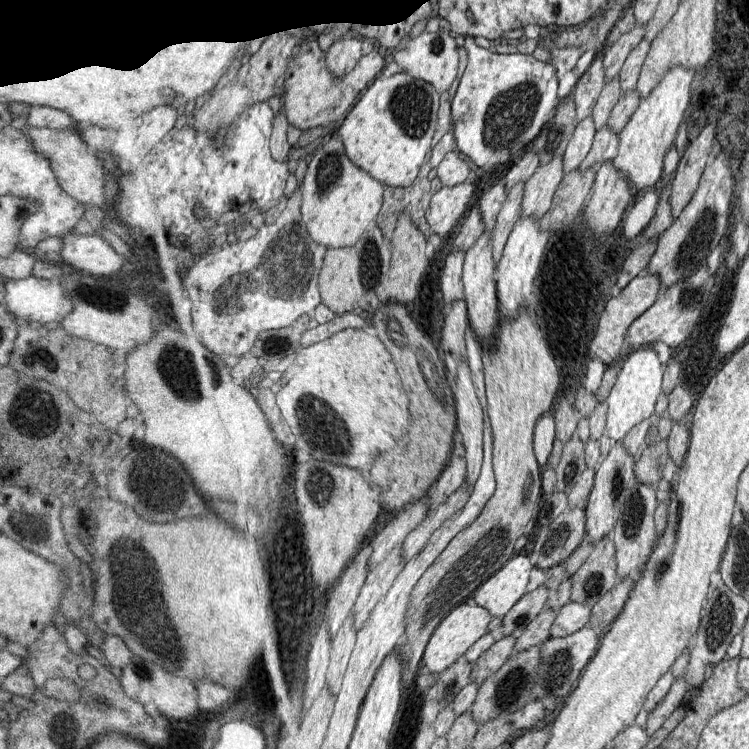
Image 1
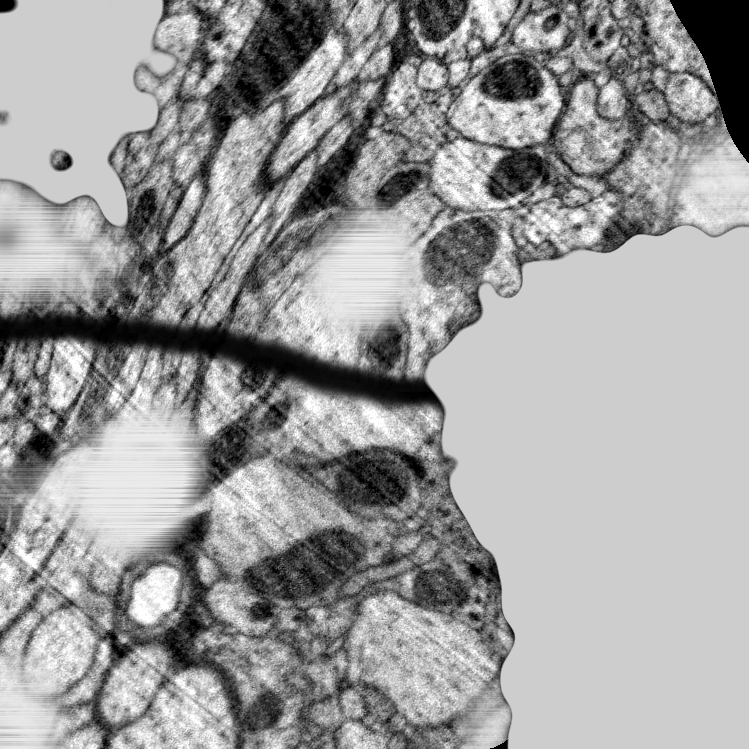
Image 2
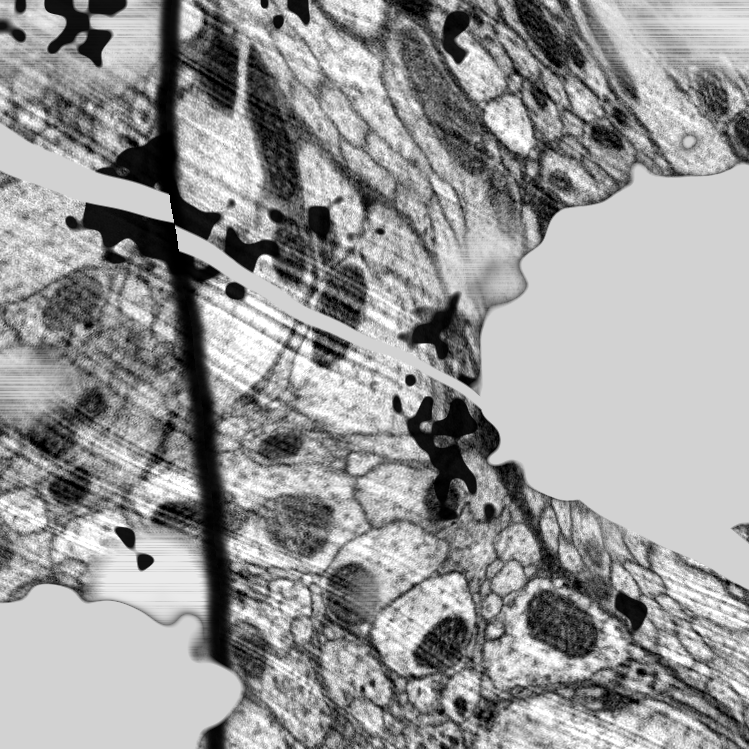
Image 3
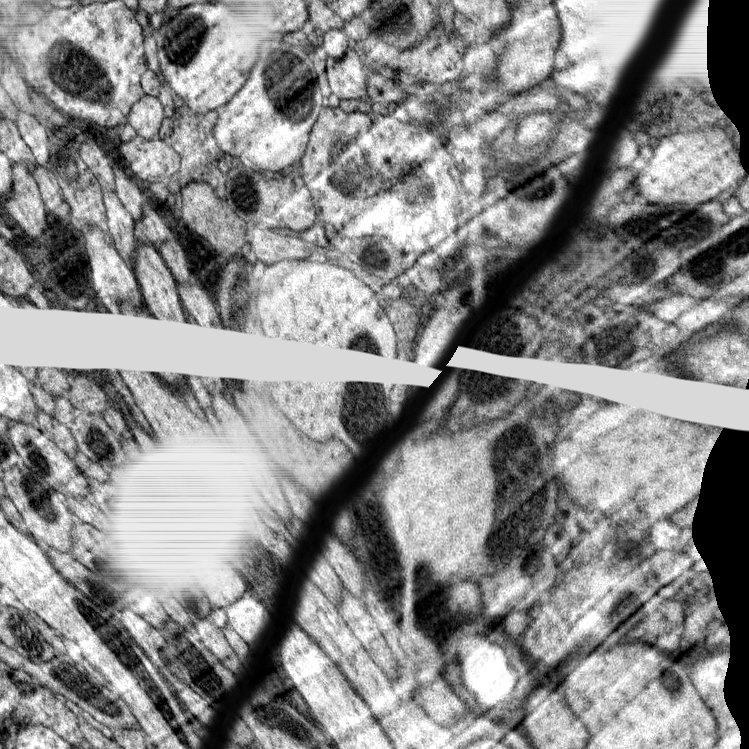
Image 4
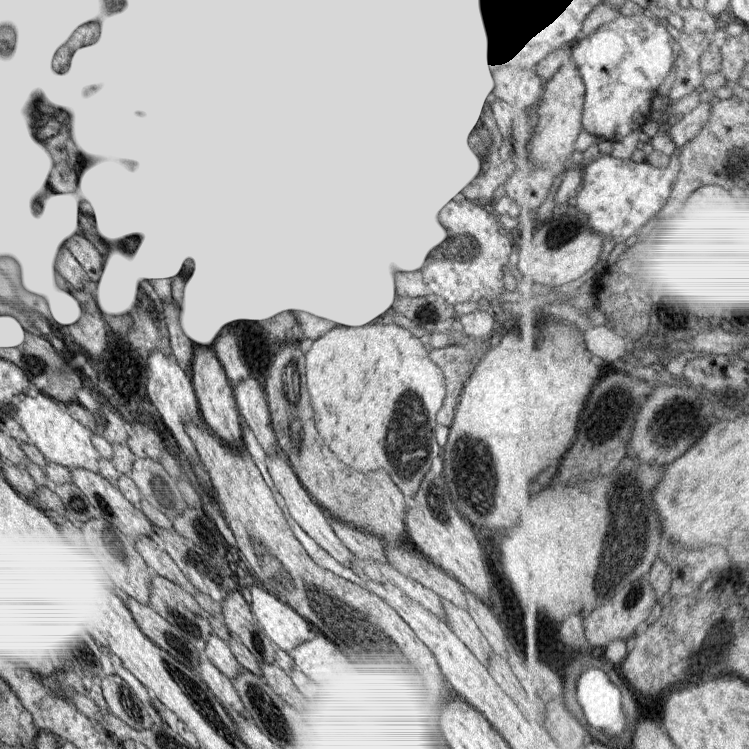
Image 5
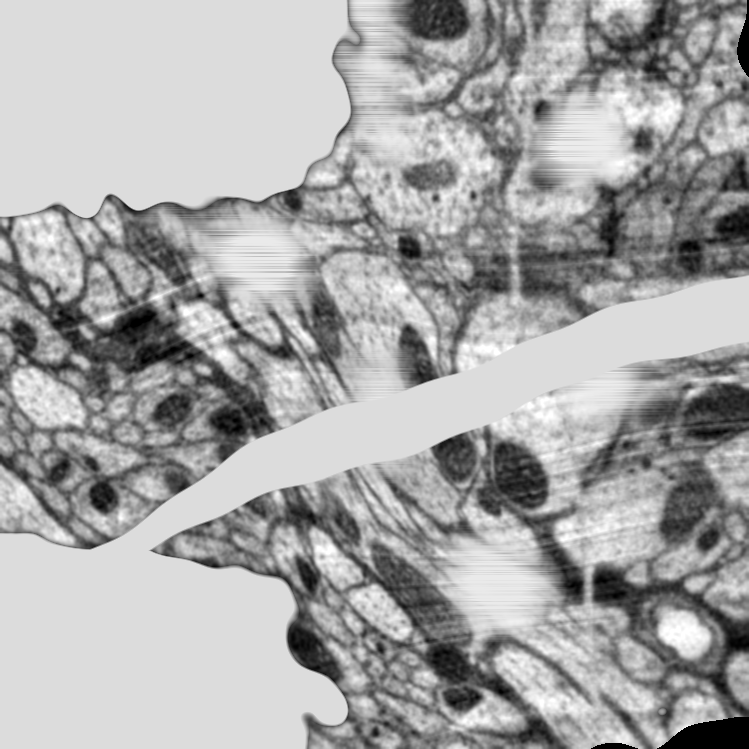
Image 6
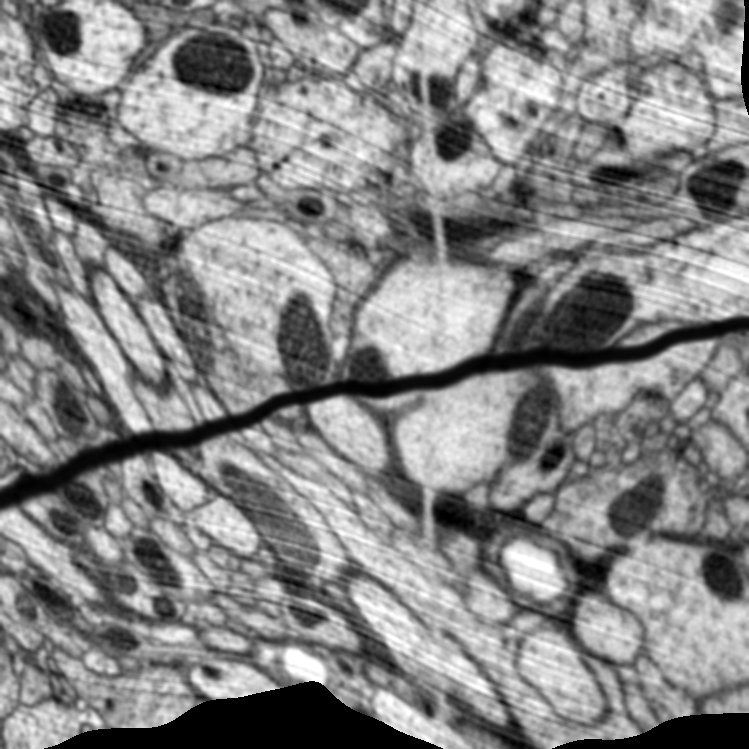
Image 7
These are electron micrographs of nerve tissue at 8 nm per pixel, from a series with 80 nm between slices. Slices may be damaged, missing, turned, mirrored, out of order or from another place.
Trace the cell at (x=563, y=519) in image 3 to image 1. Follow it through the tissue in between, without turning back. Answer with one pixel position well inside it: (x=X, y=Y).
(x=509, y=211)

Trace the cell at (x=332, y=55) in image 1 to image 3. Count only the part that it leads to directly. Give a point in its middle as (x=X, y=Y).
(x=373, y=718)

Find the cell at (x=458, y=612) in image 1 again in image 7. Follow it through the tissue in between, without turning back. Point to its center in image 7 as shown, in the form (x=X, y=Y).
(x=222, y=520)

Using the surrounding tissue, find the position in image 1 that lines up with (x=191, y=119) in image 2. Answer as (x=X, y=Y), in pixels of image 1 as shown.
(x=587, y=395)

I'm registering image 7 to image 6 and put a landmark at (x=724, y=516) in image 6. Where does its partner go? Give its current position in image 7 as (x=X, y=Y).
(x=574, y=421)

